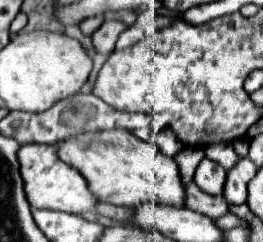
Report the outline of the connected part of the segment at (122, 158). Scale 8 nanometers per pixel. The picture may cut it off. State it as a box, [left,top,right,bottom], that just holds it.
[58,130,186,208]

